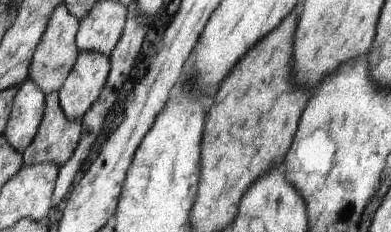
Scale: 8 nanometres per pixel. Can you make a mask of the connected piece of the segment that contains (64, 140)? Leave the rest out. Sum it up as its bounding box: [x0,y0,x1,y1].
[23,92,83,165]

